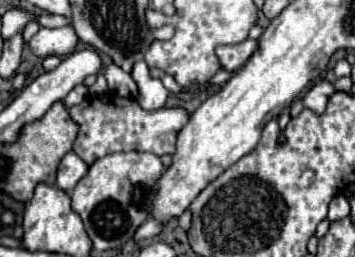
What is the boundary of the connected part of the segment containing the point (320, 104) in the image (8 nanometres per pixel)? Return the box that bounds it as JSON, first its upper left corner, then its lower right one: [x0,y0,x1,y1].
[302,79,336,113]

